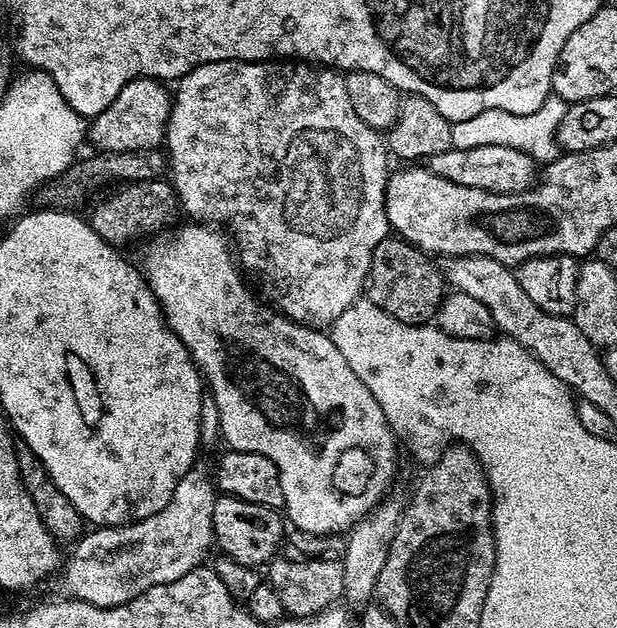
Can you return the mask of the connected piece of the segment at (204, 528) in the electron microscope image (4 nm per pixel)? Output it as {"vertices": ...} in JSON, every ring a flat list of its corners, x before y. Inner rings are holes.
{"vertices":[[194,466,178,482,170,502,158,510,158,514,150,514,150,518,142,518,133,524,117,524,115,526,96,526,85,531,75,541,72,557,63,565,64,588,69,597,91,604,93,608,113,608,122,606,134,598,138,598,146,590,154,586,162,586,166,582,174,582,195,568,201,567,209,559,208,551,214,548,212,519,214,518,214,502,218,489,213,477,201,466]]}

